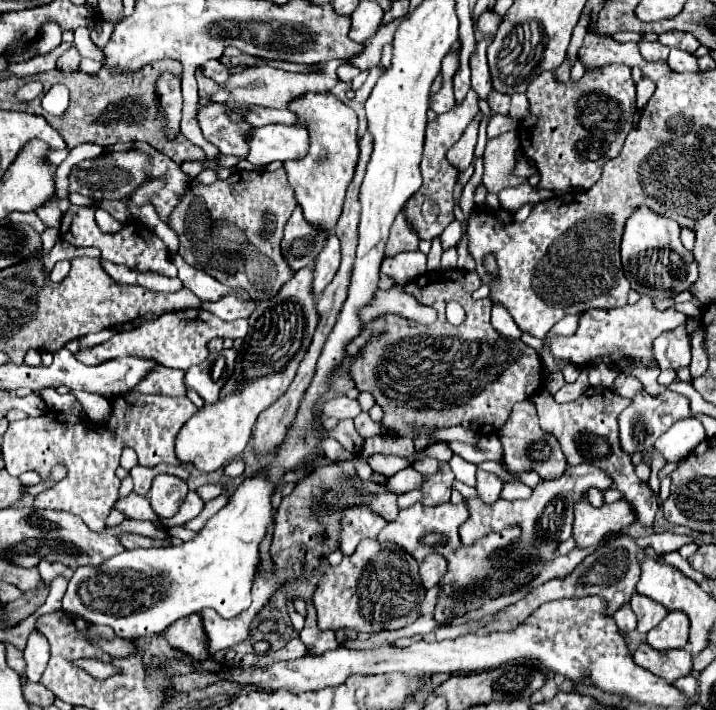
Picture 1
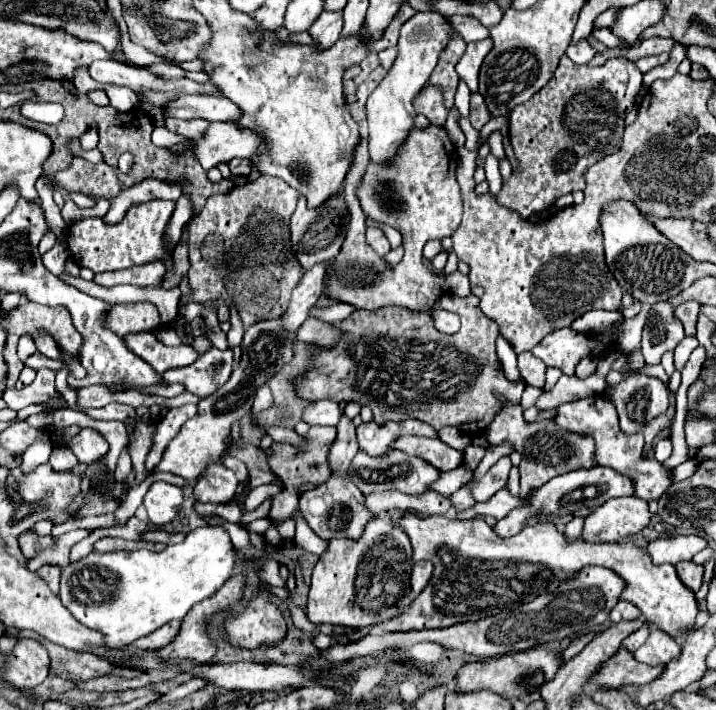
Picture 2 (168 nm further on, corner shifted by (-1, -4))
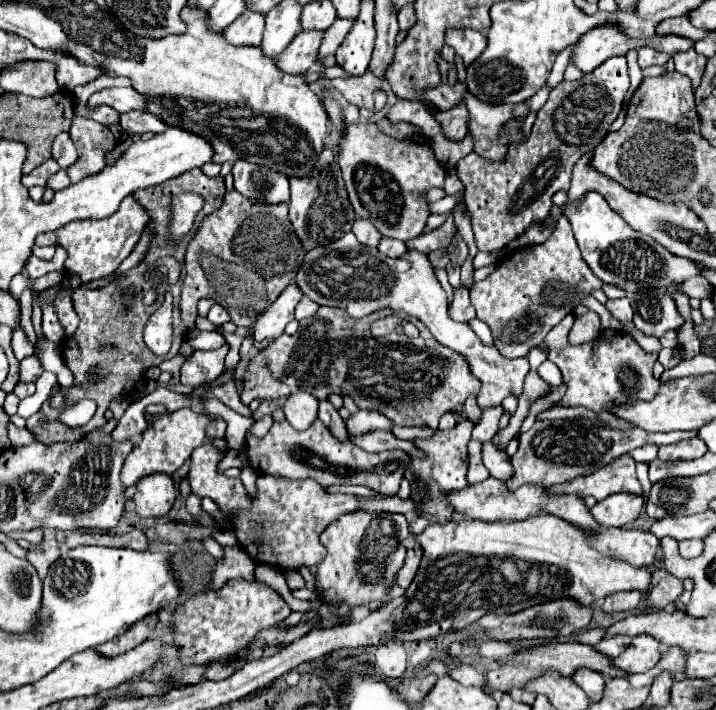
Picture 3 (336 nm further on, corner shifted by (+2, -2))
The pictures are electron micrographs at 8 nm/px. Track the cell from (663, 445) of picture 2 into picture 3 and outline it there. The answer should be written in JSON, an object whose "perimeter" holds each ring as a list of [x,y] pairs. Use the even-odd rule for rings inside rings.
{"perimeter":[[[641,446],[627,452],[635,462],[651,462],[657,458],[657,446]]]}

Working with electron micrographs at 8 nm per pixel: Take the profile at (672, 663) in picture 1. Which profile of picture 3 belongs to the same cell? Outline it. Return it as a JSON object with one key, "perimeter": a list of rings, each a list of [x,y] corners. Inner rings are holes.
{"perimeter":[[[547,642],[529,650],[523,650],[515,656],[511,656],[507,662],[501,662],[497,670],[491,670],[487,674],[487,688],[489,690],[501,690],[501,692],[509,692],[511,688],[521,688],[525,686],[531,678],[541,676],[547,670],[555,670],[561,676],[573,676],[573,672],[577,668],[591,668],[595,672],[601,672],[605,676],[627,676],[625,672],[619,672],[615,666],[611,666],[611,660],[603,654],[599,654],[593,646],[585,646],[585,644],[555,644],[555,642]]]}

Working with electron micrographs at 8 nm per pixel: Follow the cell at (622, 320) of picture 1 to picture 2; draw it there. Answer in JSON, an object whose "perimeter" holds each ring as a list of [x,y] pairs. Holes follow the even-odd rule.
{"perimeter":[[[562,328],[550,332],[542,342],[532,348],[532,354],[538,356],[546,366],[560,368],[564,374],[572,376],[578,362],[586,356],[598,356],[602,348],[596,338],[590,334],[578,334],[572,328]]]}

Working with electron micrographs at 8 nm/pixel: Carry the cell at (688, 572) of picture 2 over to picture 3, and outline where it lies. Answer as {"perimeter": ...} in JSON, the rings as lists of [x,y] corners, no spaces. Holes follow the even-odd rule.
{"perimeter":[[[657,568],[651,574],[651,588],[643,598],[643,608],[665,608],[675,602],[683,592],[683,582],[671,576],[667,570]]]}

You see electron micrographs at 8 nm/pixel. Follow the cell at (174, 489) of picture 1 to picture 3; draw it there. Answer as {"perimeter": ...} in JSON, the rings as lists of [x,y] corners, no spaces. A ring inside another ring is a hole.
{"perimeter":[[[149,474],[137,482],[133,502],[141,518],[161,518],[171,510],[175,498],[177,488],[169,474]]]}

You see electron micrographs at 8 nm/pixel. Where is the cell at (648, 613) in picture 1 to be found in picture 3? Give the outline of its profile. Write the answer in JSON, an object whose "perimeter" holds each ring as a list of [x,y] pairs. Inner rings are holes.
{"perimeter":[[[609,636],[609,638],[603,638],[599,644],[595,644],[595,650],[603,652],[603,656],[615,658],[621,652],[625,652],[625,648],[629,646],[629,642],[631,642],[629,636]]]}

